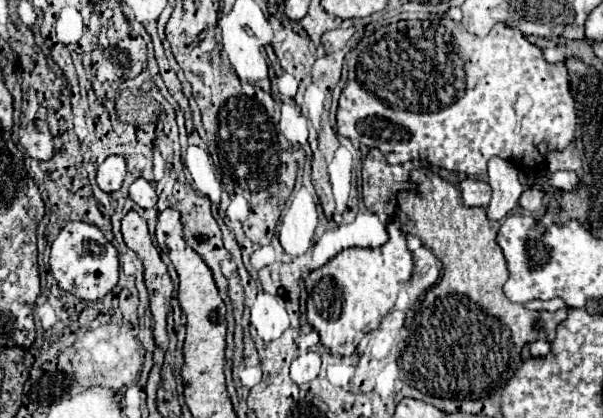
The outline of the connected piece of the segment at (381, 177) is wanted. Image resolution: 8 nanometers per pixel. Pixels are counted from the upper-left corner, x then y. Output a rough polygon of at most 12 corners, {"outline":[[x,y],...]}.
{"outline":[[378,149],[362,163],[362,195],[382,223],[396,193],[412,189],[410,169],[386,163]]}

